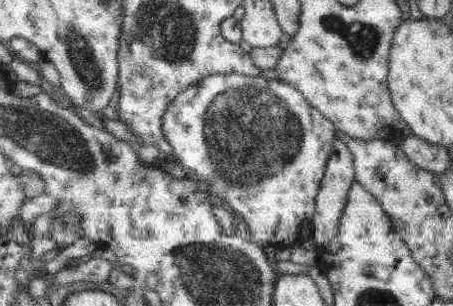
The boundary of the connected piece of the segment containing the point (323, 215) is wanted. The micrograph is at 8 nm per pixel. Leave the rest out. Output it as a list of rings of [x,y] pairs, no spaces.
[[[336,139],[332,155],[330,155],[330,161],[328,161],[326,167],[326,175],[324,179],[322,179],[322,187],[317,195],[312,246],[321,250],[335,237],[338,237],[340,223],[342,223],[342,215],[344,215],[344,209],[346,209],[346,205],[348,205],[347,197],[354,183],[356,183],[354,154],[350,152],[350,148],[348,148],[342,140]]]

